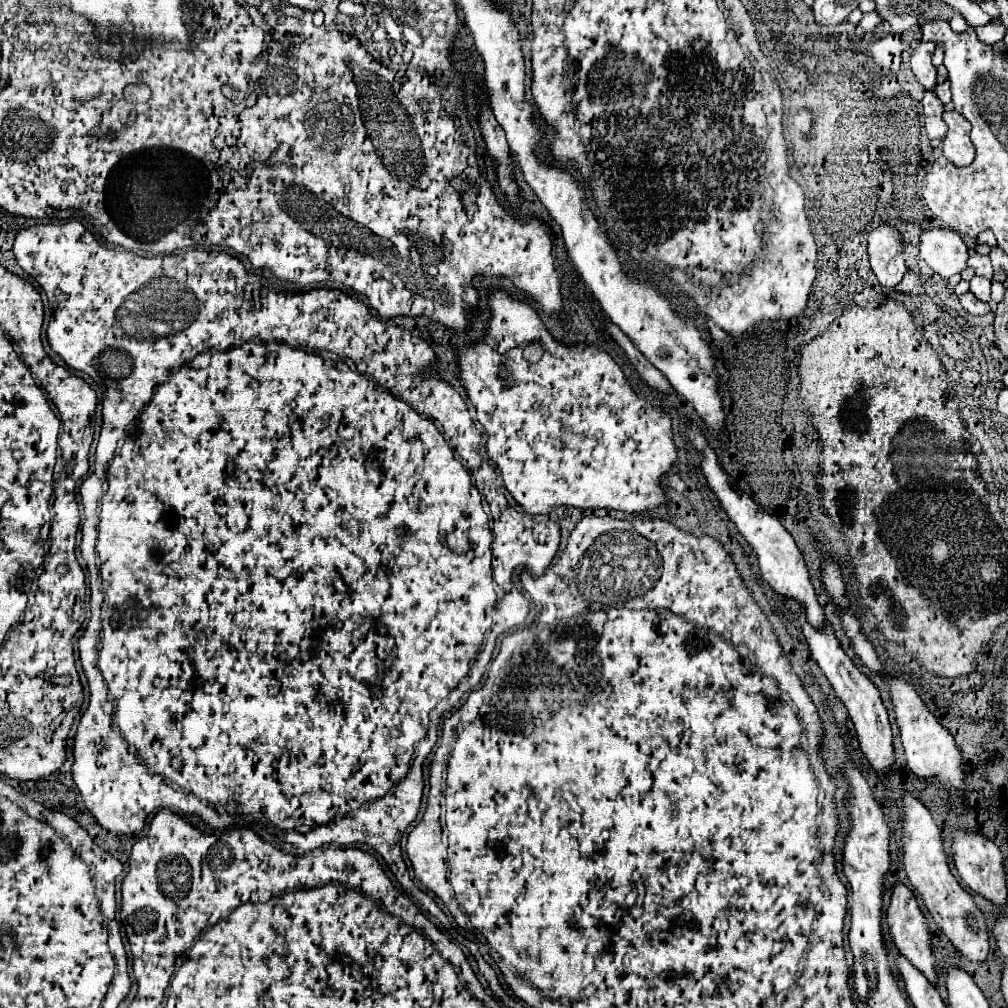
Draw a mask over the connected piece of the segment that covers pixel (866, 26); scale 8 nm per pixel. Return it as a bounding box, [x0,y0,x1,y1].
[861,11,881,31]

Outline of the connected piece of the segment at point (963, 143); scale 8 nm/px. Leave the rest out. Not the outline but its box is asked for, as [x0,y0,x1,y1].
[943,111,975,167]

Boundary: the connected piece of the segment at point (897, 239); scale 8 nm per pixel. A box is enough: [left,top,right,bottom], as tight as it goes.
[867,223,917,287]

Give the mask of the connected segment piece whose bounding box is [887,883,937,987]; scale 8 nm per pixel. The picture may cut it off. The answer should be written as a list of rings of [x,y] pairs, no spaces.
[[[897,883],[893,889],[893,897],[887,909],[887,923],[889,923],[889,931],[893,935],[893,941],[899,949],[899,953],[913,965],[917,967],[927,981],[937,987],[937,969],[935,969],[935,959],[933,959],[933,947],[931,947],[931,931],[925,923],[925,917],[919,909],[919,903],[913,895],[913,891],[909,887],[905,887],[903,883]]]

